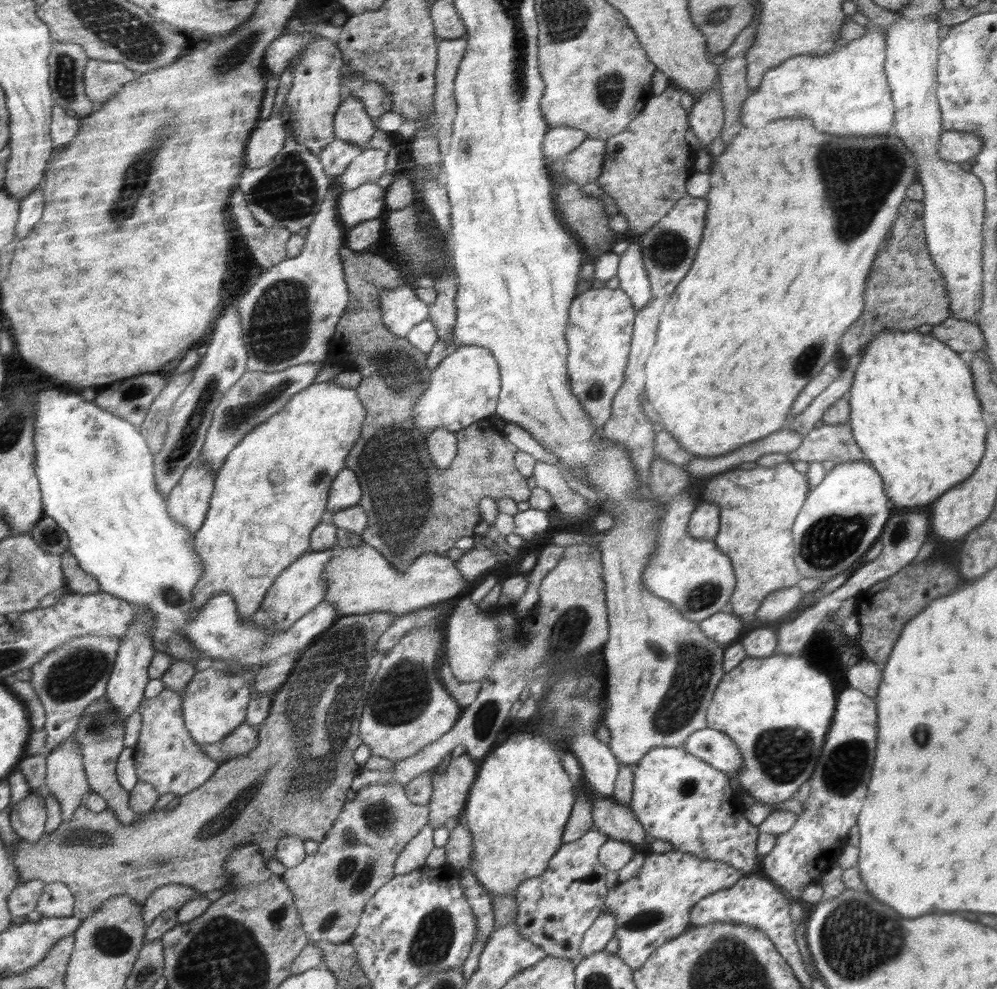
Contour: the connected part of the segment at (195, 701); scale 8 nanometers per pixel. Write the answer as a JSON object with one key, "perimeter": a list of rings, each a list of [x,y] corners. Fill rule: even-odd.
{"perimeter":[[[221,661],[214,662],[211,667],[200,671],[192,678],[192,682],[183,690],[183,718],[191,737],[204,746],[225,739],[227,734],[246,722],[247,706],[252,697],[253,674],[240,672],[230,674]]]}

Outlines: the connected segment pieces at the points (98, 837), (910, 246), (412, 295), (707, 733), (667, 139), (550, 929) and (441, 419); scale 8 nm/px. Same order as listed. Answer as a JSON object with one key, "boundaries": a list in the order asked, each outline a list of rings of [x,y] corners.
{"boundaries":[[[[372,612],[364,614],[349,615],[338,618],[335,624],[331,626],[326,632],[320,634],[316,640],[309,644],[302,652],[300,658],[296,661],[295,668],[291,670],[286,681],[278,688],[278,692],[274,694],[271,702],[270,712],[268,717],[264,719],[262,724],[259,724],[259,741],[260,744],[250,752],[243,754],[243,756],[233,758],[219,765],[218,772],[214,774],[199,789],[192,791],[180,797],[179,805],[173,810],[159,810],[158,812],[139,813],[137,822],[127,824],[119,821],[118,815],[114,813],[111,808],[105,808],[102,812],[91,811],[86,805],[82,804],[76,814],[69,821],[62,821],[58,828],[51,833],[42,833],[41,837],[34,843],[29,843],[23,838],[18,841],[12,858],[15,858],[15,866],[18,866],[21,882],[30,880],[42,880],[45,883],[65,882],[76,898],[76,906],[74,908],[74,916],[79,919],[90,917],[98,909],[102,909],[104,901],[110,900],[114,896],[129,896],[138,904],[144,904],[145,900],[161,886],[169,884],[184,885],[192,888],[192,890],[199,893],[208,892],[224,887],[228,880],[227,871],[224,869],[224,862],[227,858],[235,852],[236,849],[248,843],[254,843],[259,851],[263,854],[265,859],[274,857],[280,840],[286,835],[300,837],[303,842],[305,840],[315,840],[318,843],[322,842],[326,833],[330,830],[334,819],[340,814],[347,794],[351,792],[351,785],[353,784],[358,772],[358,764],[352,760],[354,750],[362,744],[360,740],[360,732],[358,732],[358,722],[360,722],[360,714],[362,709],[366,706],[367,697],[370,695],[371,685],[374,684],[375,674],[379,670],[379,666],[383,662],[384,654],[375,651],[378,648],[379,638],[383,636],[384,631],[397,620],[397,616],[386,614],[382,612]]],[[[904,199],[898,209],[897,219],[892,227],[892,236],[886,239],[874,259],[873,266],[870,269],[867,285],[863,294],[864,304],[862,314],[856,322],[853,322],[848,330],[841,336],[839,346],[840,355],[849,359],[856,359],[867,344],[881,330],[889,331],[912,331],[922,324],[937,325],[950,318],[949,296],[945,289],[945,284],[941,272],[934,266],[926,246],[925,232],[923,225],[924,205],[922,201]]],[[[406,285],[384,289],[379,293],[379,302],[384,326],[399,337],[405,337],[416,324],[430,318],[430,305]]],[[[706,727],[690,734],[685,740],[683,750],[693,754],[723,772],[736,795],[741,791],[741,784],[737,779],[739,770],[743,768],[743,758],[736,744],[726,733]]],[[[669,84],[664,92],[649,98],[646,106],[636,118],[626,126],[622,133],[605,140],[605,157],[600,176],[595,180],[616,205],[617,212],[628,221],[628,228],[623,233],[625,239],[635,241],[675,205],[676,201],[687,195],[687,180],[694,172],[695,152],[686,143],[684,136],[689,129],[687,110],[681,105],[680,97],[683,90]]],[[[593,826],[582,838],[563,844],[551,858],[546,872],[527,878],[515,893],[519,916],[515,920],[519,933],[540,946],[547,955],[578,960],[584,933],[600,916],[609,888],[606,887],[607,868],[600,864],[600,847],[609,838]]],[[[470,345],[458,347],[444,357],[438,368],[431,371],[431,380],[419,401],[415,404],[415,425],[424,436],[438,428],[448,429],[456,433],[466,429],[488,416],[494,415],[498,390],[501,390],[499,366],[491,350],[483,346]]]]}

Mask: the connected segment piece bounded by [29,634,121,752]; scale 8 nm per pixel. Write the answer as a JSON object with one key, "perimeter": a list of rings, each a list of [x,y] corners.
{"perimeter":[[[87,634],[76,637],[47,653],[42,661],[30,668],[32,677],[29,681],[46,710],[47,720],[43,728],[47,732],[44,744],[48,752],[59,749],[72,738],[88,706],[106,693],[120,643],[115,636]]]}

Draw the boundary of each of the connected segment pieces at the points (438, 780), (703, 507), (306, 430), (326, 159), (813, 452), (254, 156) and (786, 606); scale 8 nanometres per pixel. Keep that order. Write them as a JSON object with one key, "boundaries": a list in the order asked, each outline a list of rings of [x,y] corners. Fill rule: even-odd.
{"boundaries":[[[[467,754],[452,759],[444,772],[431,771],[435,785],[430,807],[430,823],[435,828],[442,826],[446,818],[458,816],[466,809],[466,798],[478,776],[478,762]]],[[[700,500],[694,513],[690,515],[688,536],[712,542],[719,532],[719,516],[720,508],[716,504]]],[[[333,381],[312,383],[270,420],[264,421],[260,430],[252,429],[248,438],[232,450],[228,466],[218,470],[216,494],[212,494],[212,514],[208,526],[194,538],[194,546],[203,562],[203,576],[192,589],[194,606],[188,611],[191,621],[214,596],[228,593],[235,600],[239,618],[248,619],[264,601],[265,594],[278,575],[311,548],[311,534],[318,528],[332,488],[334,478],[345,469],[345,460],[360,438],[366,411],[354,388],[345,388]]],[[[335,139],[318,155],[323,170],[331,177],[340,176],[348,165],[363,151],[361,146],[347,140]]],[[[848,422],[812,429],[796,450],[787,452],[787,458],[790,462],[809,463],[833,460],[836,465],[846,461],[866,460]]],[[[272,113],[252,132],[246,148],[248,168],[257,170],[274,160],[286,146],[287,131],[278,114]]],[[[798,585],[789,586],[780,590],[775,590],[768,594],[768,598],[760,604],[760,610],[756,610],[754,618],[758,620],[778,620],[784,614],[795,611],[795,608],[801,606],[804,592]]]]}

